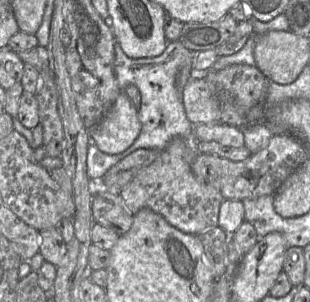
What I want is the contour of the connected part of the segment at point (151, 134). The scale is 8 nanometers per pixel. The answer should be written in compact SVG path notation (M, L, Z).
M178 41L168 42L163 53L157 57L130 58L117 43L114 53L113 71L122 92L128 85L135 85L139 90L141 105L138 109L138 118L141 123L141 130L133 144L122 153L116 155L103 153L91 143L89 138L86 167L87 175L91 180L100 180L112 166L138 149L162 151L173 138L195 138L193 136L194 126L189 122L185 114L182 92L191 78L196 53L186 49Z

